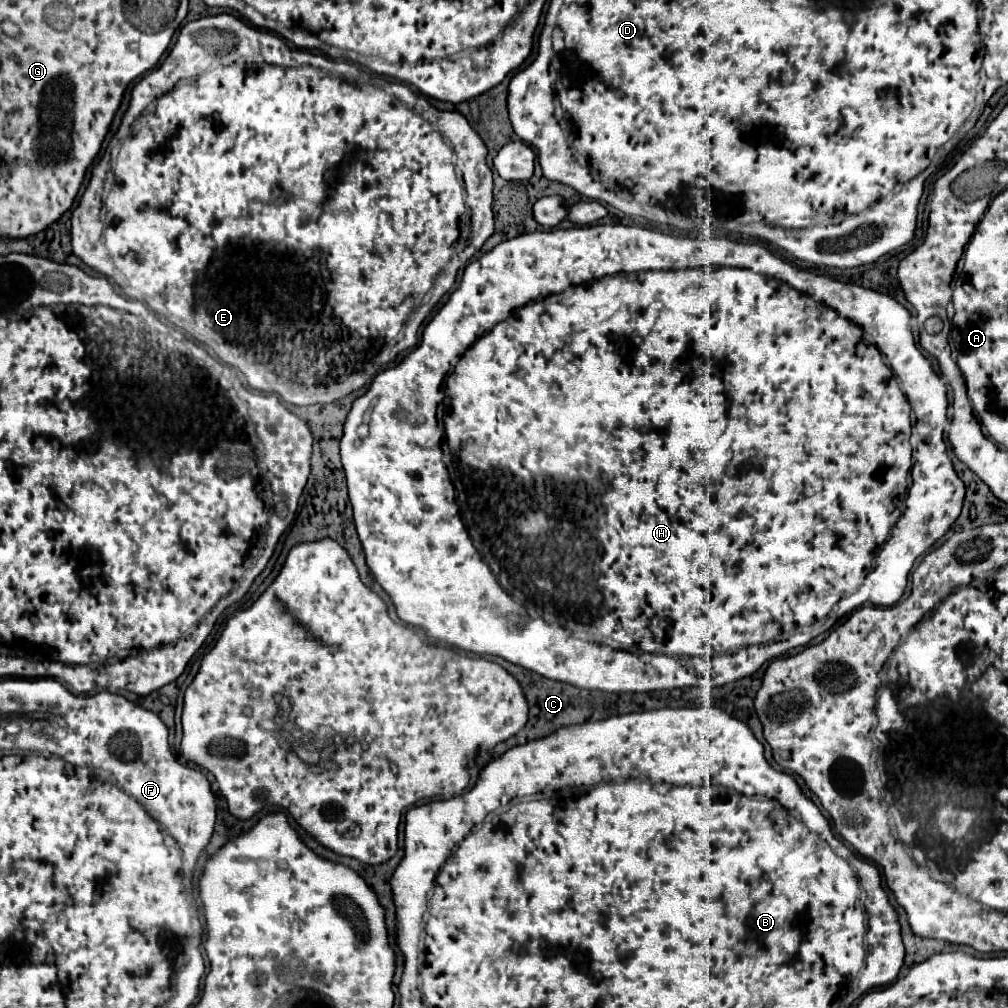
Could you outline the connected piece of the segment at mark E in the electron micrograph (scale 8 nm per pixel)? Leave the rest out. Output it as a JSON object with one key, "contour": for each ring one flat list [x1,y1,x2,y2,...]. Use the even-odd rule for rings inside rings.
{"contour":[[227,12,187,22,181,28,179,38,173,50,169,52,169,56,165,58,165,62,155,72,151,72,149,76,143,76,133,86,129,108,122,118,117,133,109,143,109,145,120,143,125,137,113,170,115,184,111,186,111,192,105,200,105,216,107,216,103,218,103,222,107,220,105,228,101,222,101,208,103,208,105,176,112,169,110,146,101,158,101,162,93,166,91,180,81,196,79,206,73,210,73,218,71,218,71,224,73,224,71,238,73,238,75,256,79,256,98,274,103,274,117,282,119,286,123,286,125,294,145,302,151,310,165,316,173,326,183,328,195,340,209,346,223,362,241,370,251,388,267,394,277,394,277,396,281,394,281,400,295,406,329,404,329,402,341,400,353,390,359,390,365,384,369,384,375,378,377,370,381,372,391,360,395,360,395,356,401,350,415,346,417,344,415,334,419,324,431,314,433,306,453,286,457,270,477,250,481,250,485,240,493,234,491,204,493,204,494,179,491,168,485,162,487,148,481,136,469,126,465,116,461,112,435,110,425,98,415,96,415,92,405,88,401,82,385,80,385,86,373,84,373,82,361,80,361,76,365,74,359,74,359,76,347,74,351,72,349,68,358,68,358,66,350,62,331,60,323,54,313,54,313,52,303,54,301,50,291,48,277,34,259,30,249,22]]}

